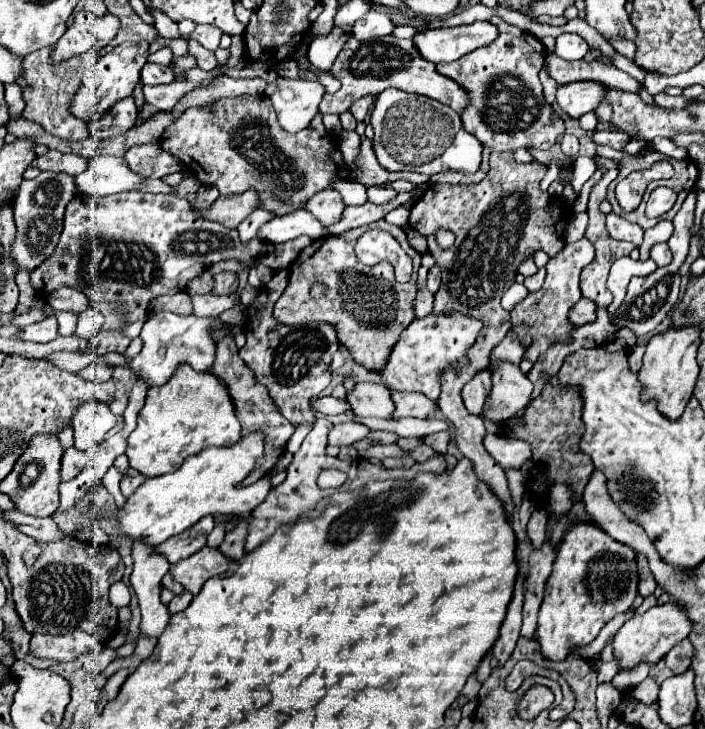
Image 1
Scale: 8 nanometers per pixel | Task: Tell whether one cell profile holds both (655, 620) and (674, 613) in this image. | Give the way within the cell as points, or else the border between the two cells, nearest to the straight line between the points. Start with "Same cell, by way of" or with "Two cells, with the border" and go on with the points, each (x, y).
Same cell, by way of (664, 614)

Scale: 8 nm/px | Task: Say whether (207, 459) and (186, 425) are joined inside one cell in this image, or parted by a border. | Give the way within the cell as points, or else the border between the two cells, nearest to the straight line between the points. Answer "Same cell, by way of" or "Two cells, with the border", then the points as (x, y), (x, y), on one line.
Two cells, with the border (169, 473), (175, 472), (180, 468), (182, 462), (188, 456), (198, 454), (204, 448), (210, 446), (226, 447), (235, 444), (241, 438)

